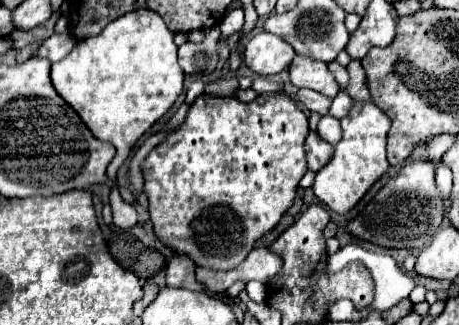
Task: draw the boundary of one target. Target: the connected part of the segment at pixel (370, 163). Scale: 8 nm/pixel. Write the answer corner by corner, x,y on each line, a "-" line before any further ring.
357,103
351,113
341,119
343,137
335,145
333,159
317,173
313,185
317,199
323,201
331,211
339,215
351,211
361,201
361,197
373,187
373,183
385,175
385,171
389,169
385,157
385,137
389,127
389,117
373,103

